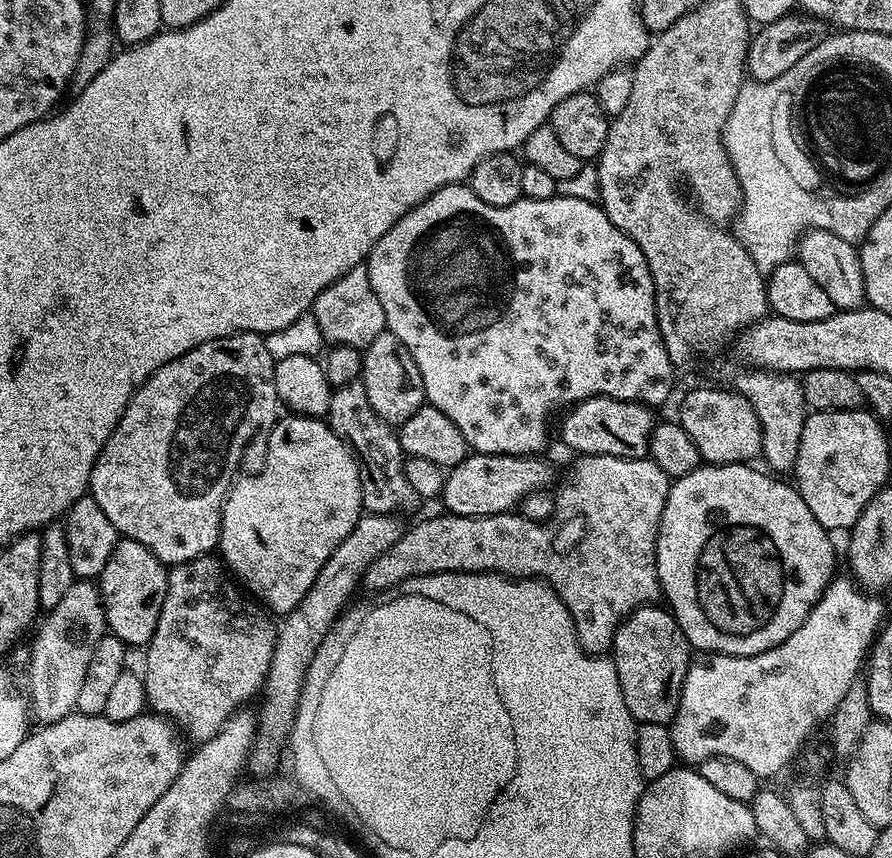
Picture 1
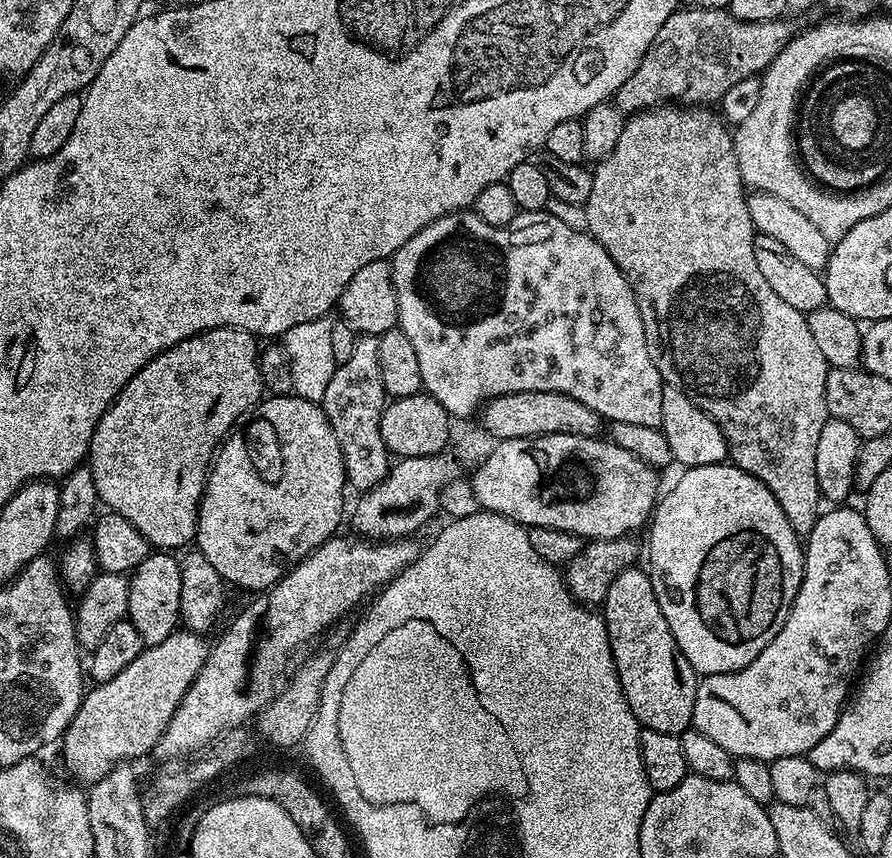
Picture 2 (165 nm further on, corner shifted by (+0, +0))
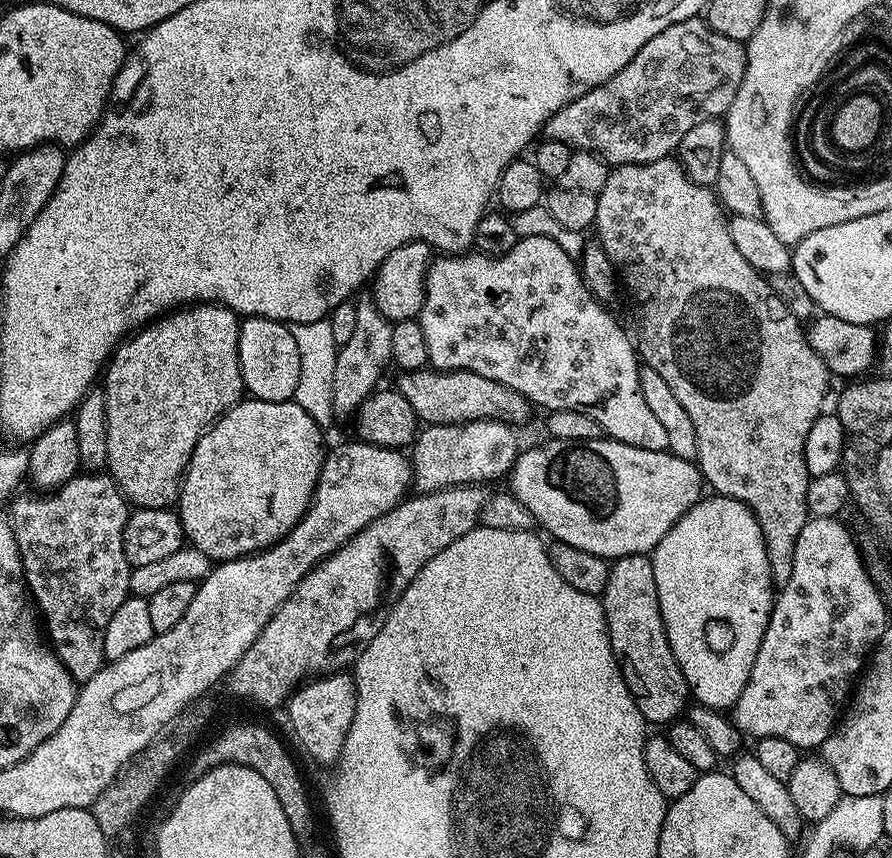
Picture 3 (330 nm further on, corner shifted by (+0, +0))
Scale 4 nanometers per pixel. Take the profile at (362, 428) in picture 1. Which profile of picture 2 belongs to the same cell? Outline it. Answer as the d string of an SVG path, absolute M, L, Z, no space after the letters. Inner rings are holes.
M357 335L354 342L354 354L350 359L336 365L334 378L330 378L330 386L326 390L322 407L330 426L334 430L334 438L338 438L338 446L344 459L344 475L347 483L363 494L368 489L378 486L385 480L390 471L390 453L386 442L382 442L382 414L386 403L386 393L382 386L382 366L378 363L378 339L374 336Z

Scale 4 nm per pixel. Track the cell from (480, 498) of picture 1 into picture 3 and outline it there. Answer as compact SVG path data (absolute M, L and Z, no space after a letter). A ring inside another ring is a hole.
M551 438L545 439L545 441L545 444L540 444L537 448L525 447L517 456L510 473L510 481L512 480L510 491L518 498L518 502L522 502L522 506L526 506L526 510L530 510L533 521L537 525L541 524L549 532L552 540L561 540L570 546L578 546L578 550L586 550L586 554L603 556L609 562L615 562L622 556L651 554L658 546L658 542L662 542L662 538L666 538L666 534L674 526L674 522L678 522L678 518L682 518L682 514L686 514L686 510L690 510L702 499L702 492L700 492L702 477L699 467L686 458L678 458L673 452L642 450L638 446L630 446L626 442L618 442L611 438L587 440L586 442L570 442Z

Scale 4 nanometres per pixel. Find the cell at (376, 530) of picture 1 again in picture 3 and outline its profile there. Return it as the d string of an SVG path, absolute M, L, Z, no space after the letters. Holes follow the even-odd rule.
M468 420L465 424L429 424L419 429L410 448L417 493L443 488L480 486L483 480L507 477L512 471L522 444L516 441L517 429L497 420Z

